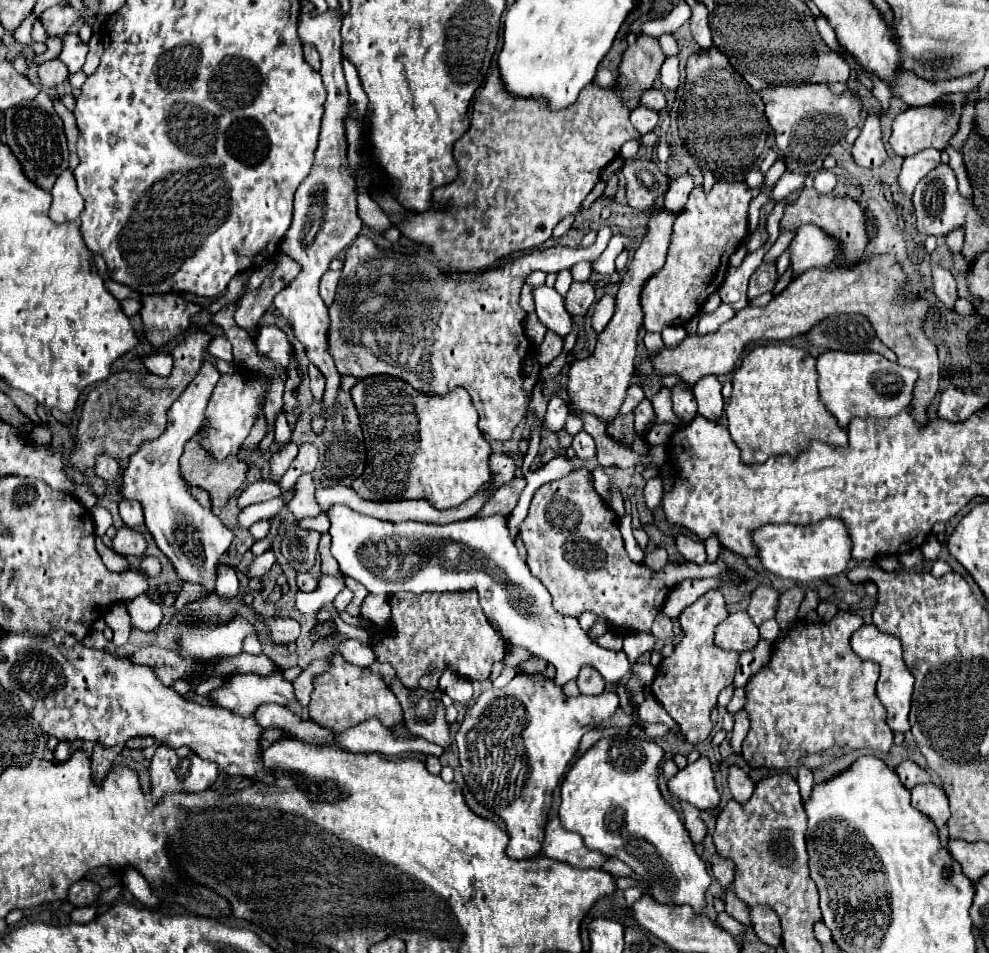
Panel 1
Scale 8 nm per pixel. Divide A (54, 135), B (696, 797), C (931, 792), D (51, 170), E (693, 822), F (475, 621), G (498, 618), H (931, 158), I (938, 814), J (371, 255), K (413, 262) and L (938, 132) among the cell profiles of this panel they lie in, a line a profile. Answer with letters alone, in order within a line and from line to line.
A D
B
C I
E
F
G
H
J K
L

